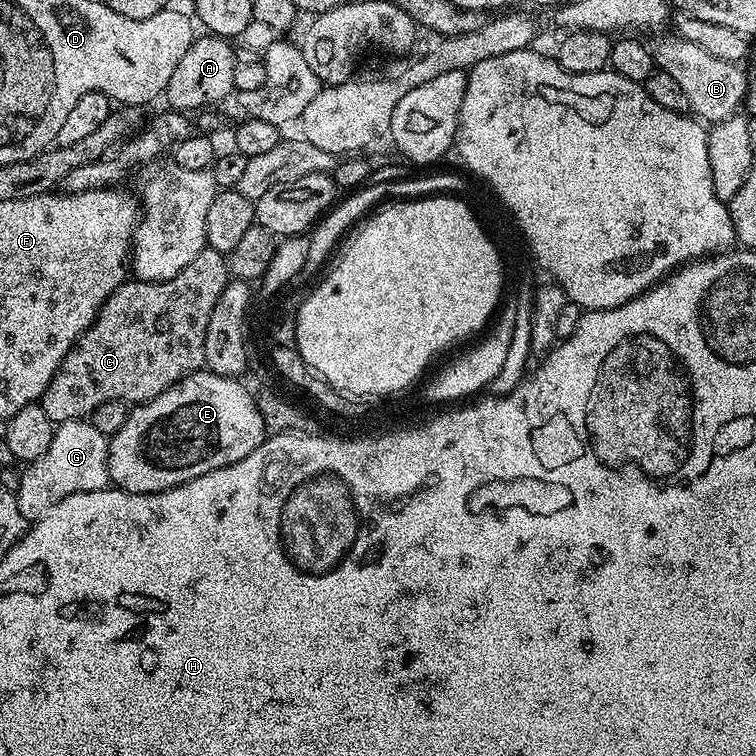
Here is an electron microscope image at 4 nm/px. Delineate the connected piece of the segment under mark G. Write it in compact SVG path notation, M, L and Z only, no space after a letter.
M84 418L55 425L46 452L31 461L20 474L20 485L15 493L18 510L22 510L25 521L35 522L47 517L62 498L109 487L108 442L109 437L98 434Z

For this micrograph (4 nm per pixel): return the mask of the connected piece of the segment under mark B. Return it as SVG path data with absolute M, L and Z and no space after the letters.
M675 34L663 36L656 38L661 38L661 40L651 41L652 61L656 63L659 71L670 74L670 78L675 78L678 86L682 86L691 111L704 122L719 122L737 115L739 108L736 107L743 102L744 95L748 92L748 80L744 77L743 67L740 64L727 64L722 58L714 58L714 54L710 54L710 50L702 50L702 46L694 46L694 42L681 40Z

